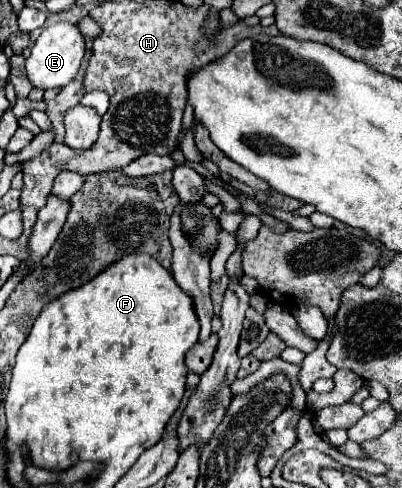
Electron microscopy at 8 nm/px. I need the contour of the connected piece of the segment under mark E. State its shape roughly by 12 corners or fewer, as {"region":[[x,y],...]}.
{"region":[[77,25],[45,27],[25,65],[31,87],[65,87],[85,43]]}

